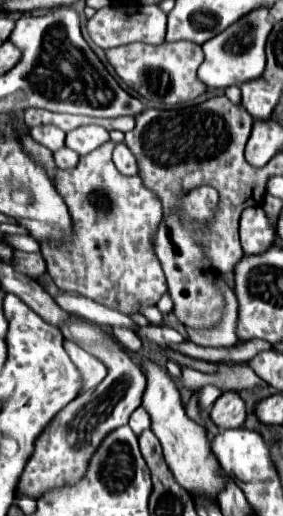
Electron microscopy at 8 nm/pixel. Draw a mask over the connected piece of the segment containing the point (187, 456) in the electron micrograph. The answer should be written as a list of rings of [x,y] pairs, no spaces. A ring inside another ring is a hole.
[[[144,361],[144,371],[148,377],[148,387],[142,399],[142,407],[148,411],[150,421],[152,421],[152,431],[154,435],[160,439],[162,449],[164,449],[164,459],[170,467],[170,471],[174,473],[176,481],[190,493],[206,493],[216,497],[216,493],[220,491],[220,475],[216,473],[216,469],[220,469],[216,457],[210,451],[210,443],[206,437],[206,431],[196,425],[192,419],[188,419],[186,411],[184,411],[184,403],[180,399],[180,391],[176,381],[170,377],[170,373],[160,367],[154,361]]]

